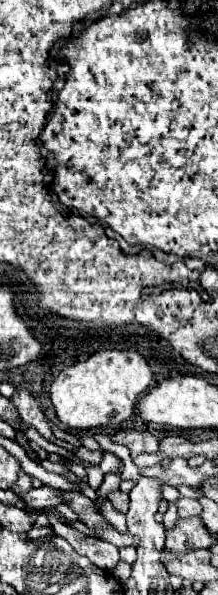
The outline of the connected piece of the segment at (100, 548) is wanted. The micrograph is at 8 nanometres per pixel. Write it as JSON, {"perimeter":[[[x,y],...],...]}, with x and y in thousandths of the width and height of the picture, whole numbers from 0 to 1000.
{"perimeter":[[[225,871],[225,877],[234,877],[252,897],[298,904],[344,921],[344,928],[408,938],[445,955],[472,955],[482,961],[528,958],[528,951],[546,945],[546,924],[518,914],[454,908],[436,901],[390,901],[344,884],[307,884],[307,881],[271,877],[261,871]]]}

